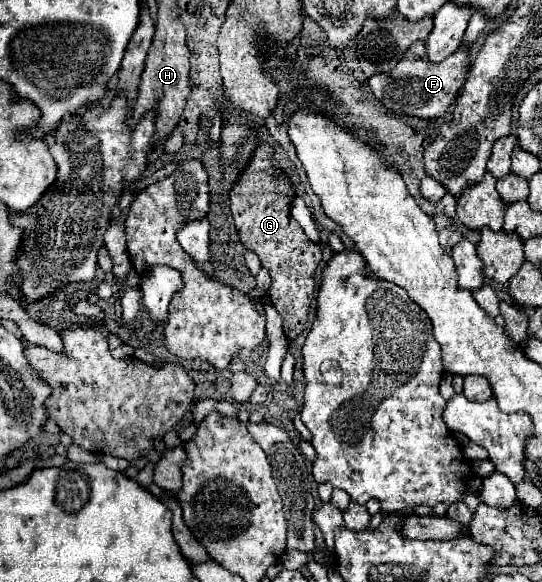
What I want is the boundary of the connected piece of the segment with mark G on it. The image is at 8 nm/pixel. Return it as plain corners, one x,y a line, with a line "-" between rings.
261,144
247,170
241,174
237,184
233,186
231,214
235,218
235,226
239,230
241,244
255,252
261,264
271,274
271,302
279,316
283,318
283,330
287,340
295,340
311,314
311,304
315,298
315,270
321,262
321,248
311,242
303,228
291,218
291,200
295,198
295,190
289,184
289,176
271,164
273,148
269,144

